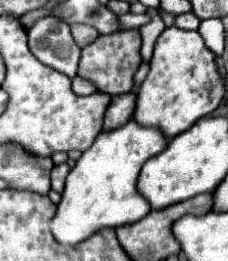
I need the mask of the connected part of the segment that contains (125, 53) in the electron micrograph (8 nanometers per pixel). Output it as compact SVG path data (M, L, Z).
M130 29L130 31L118 31L112 35L100 35L94 43L86 45L82 49L80 57L80 67L78 75L82 79L88 79L96 85L98 91L108 93L108 95L122 95L132 89L132 77L140 65L140 31Z

